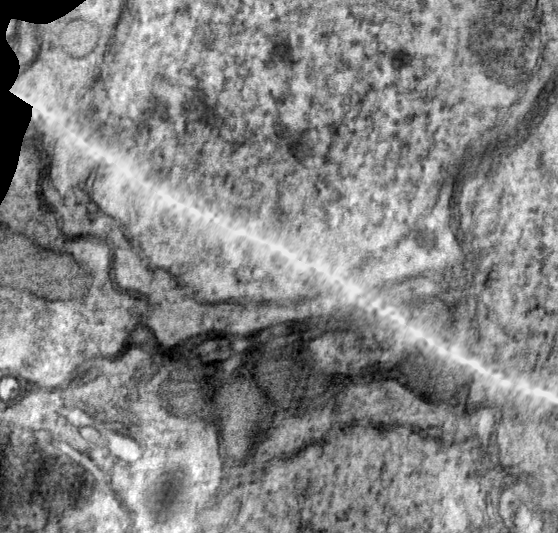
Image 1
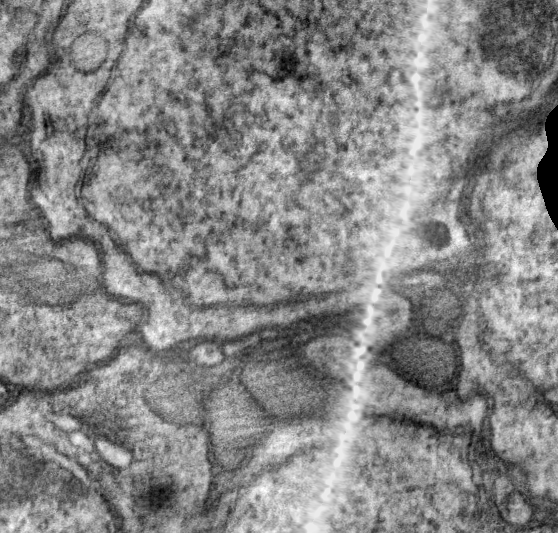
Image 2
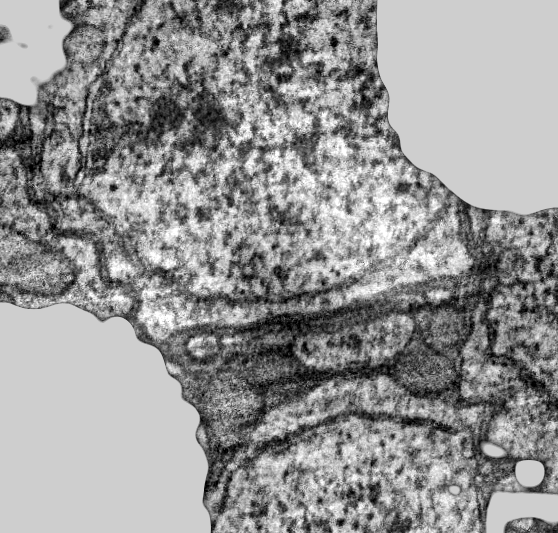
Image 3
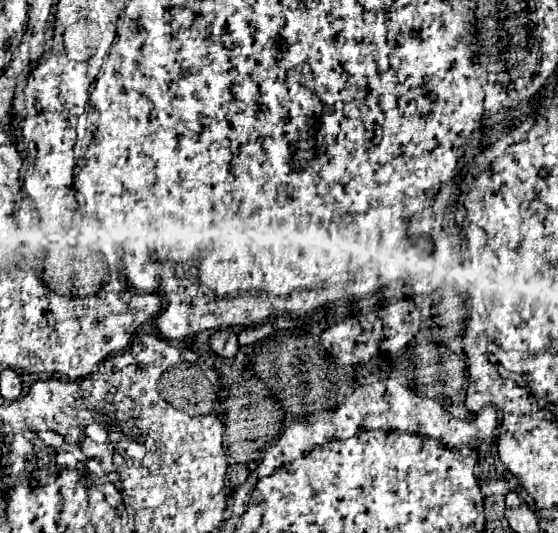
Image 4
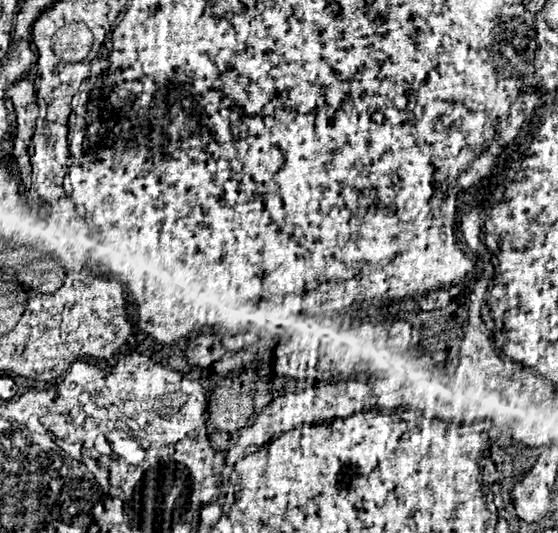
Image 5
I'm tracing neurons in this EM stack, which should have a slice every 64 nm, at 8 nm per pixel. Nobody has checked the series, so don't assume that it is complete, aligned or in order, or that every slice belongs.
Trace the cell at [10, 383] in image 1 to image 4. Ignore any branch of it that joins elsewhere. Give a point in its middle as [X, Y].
[10, 384]

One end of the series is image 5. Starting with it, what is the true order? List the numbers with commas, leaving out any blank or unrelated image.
5, 3, 1, 2, 4

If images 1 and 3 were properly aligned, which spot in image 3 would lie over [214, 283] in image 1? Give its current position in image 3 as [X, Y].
[204, 278]

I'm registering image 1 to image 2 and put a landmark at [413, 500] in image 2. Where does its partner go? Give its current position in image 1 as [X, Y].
[420, 515]

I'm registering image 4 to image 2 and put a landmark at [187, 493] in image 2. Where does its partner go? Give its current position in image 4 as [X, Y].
[200, 484]

